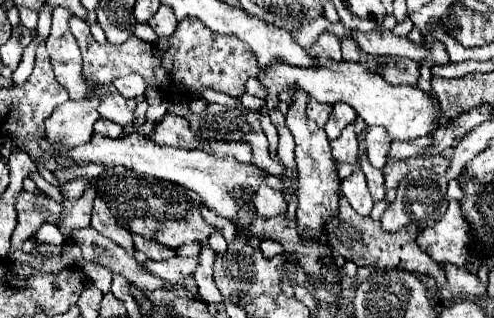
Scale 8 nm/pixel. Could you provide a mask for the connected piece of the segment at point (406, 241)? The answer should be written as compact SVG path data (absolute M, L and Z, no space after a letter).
M340 197L340 211L336 217L332 217L326 223L326 237L330 241L330 247L340 253L346 261L356 263L358 267L374 267L374 269L406 269L410 273L418 273L418 275L428 275L436 279L436 285L442 287L444 285L444 269L442 265L438 265L436 261L432 261L428 257L426 251L422 251L416 245L416 237L418 237L420 229L416 225L406 225L394 233L388 233L380 227L380 221L374 221L370 217L360 217L358 213L354 213L354 209L350 207L350 203Z

